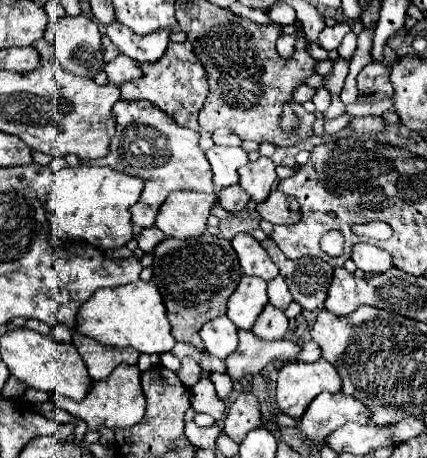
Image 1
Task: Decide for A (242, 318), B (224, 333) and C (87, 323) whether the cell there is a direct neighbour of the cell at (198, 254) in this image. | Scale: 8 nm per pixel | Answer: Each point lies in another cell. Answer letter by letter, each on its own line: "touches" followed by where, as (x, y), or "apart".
A: touches (231, 294)
B: touches (202, 326)
C: touches (166, 309)

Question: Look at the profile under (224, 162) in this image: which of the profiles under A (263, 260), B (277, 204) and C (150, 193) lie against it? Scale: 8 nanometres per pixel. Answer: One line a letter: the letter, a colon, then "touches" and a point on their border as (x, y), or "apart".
A: apart
B: apart
C: touches (211, 170)

